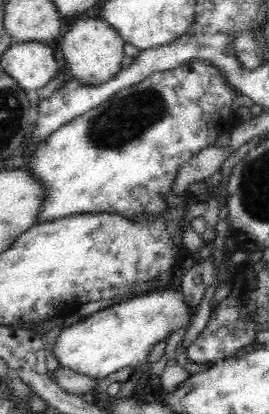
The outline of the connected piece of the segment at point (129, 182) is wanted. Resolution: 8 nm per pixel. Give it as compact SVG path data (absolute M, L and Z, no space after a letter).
M192 59L182 64L182 66L177 66L174 70L155 72L142 82L118 91L116 95L104 104L97 106L96 109L90 110L88 114L78 115L77 118L62 126L60 130L56 130L49 135L49 138L37 147L33 154L27 158L27 161L21 164L29 171L29 176L36 177L45 186L45 198L42 199L41 209L37 212L38 222L56 221L58 218L71 217L74 214L109 213L133 221L144 221L146 225L150 225L151 221L159 217L163 210L167 208L167 203L162 199L162 194L172 193L171 184L175 181L176 170L184 162L198 155L203 149L216 145L222 133L230 133L242 121L242 118L235 114L233 109L234 100L238 95L238 92L228 84L228 80L220 69L210 65L205 60Z

